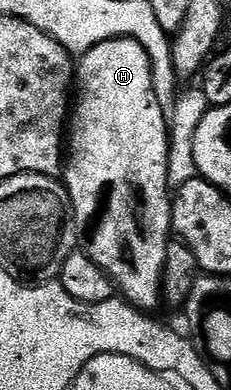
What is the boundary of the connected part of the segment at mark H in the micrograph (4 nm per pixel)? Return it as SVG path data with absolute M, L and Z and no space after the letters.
M118 37L112 41L101 43L90 49L88 53L82 54L77 61L77 72L73 78L77 88L73 93L73 108L69 113L69 132L65 137L65 188L67 198L71 200L71 216L75 219L78 240L81 242L82 252L86 253L97 267L101 267L104 273L111 278L111 284L121 292L122 300L128 305L134 305L137 309L144 311L155 311L161 305L161 290L163 287L163 264L167 254L169 238L172 236L171 227L171 202L169 188L167 185L166 165L168 151L168 128L169 119L161 111L157 99L153 95L153 75L151 74L151 60L141 47L131 37Z

